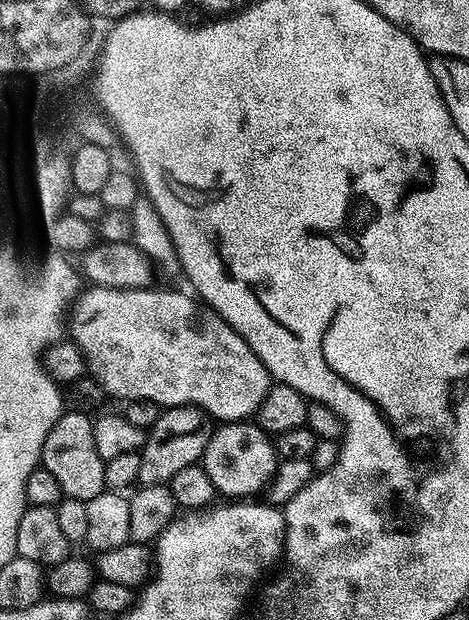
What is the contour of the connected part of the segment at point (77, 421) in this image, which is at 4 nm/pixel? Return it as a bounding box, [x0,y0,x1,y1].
[40,411,105,501]

